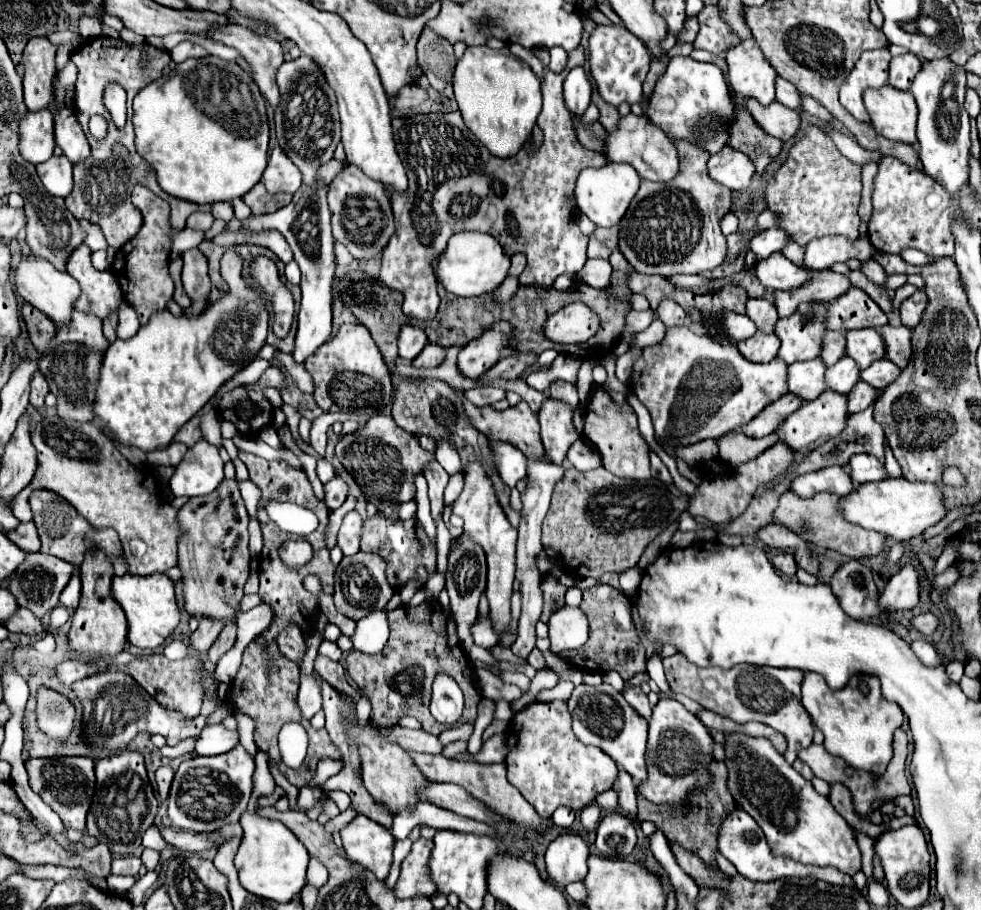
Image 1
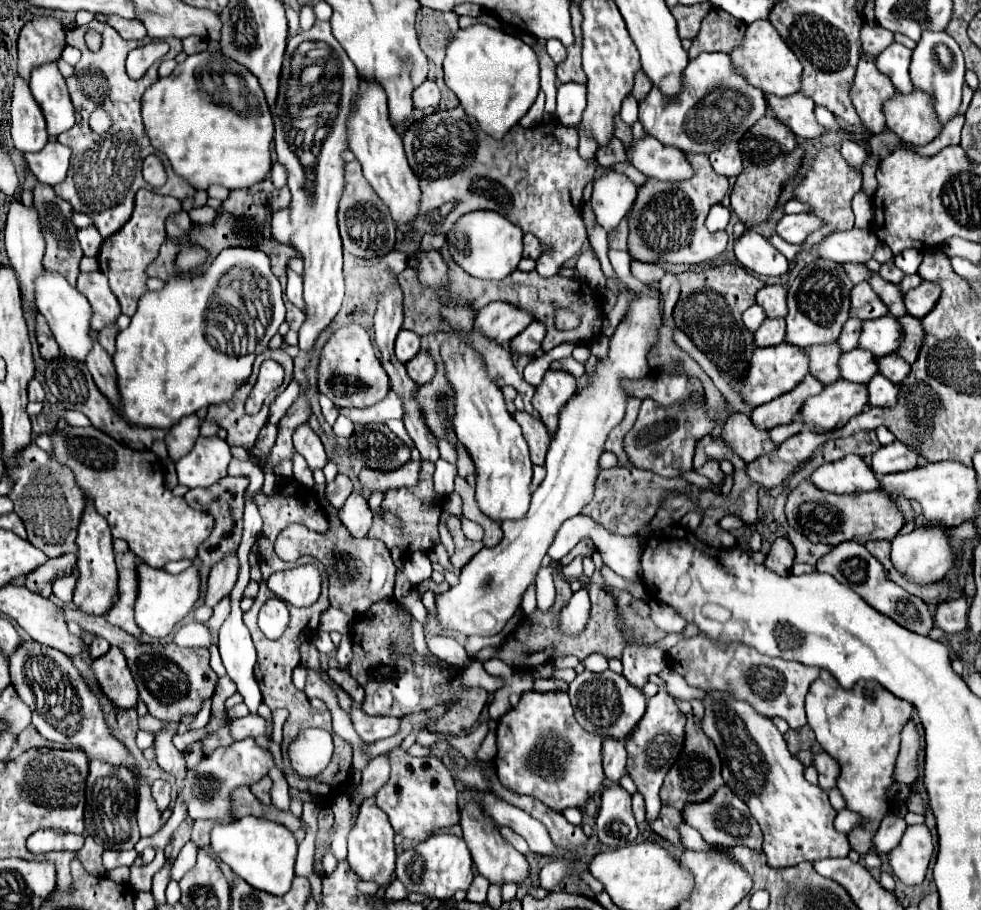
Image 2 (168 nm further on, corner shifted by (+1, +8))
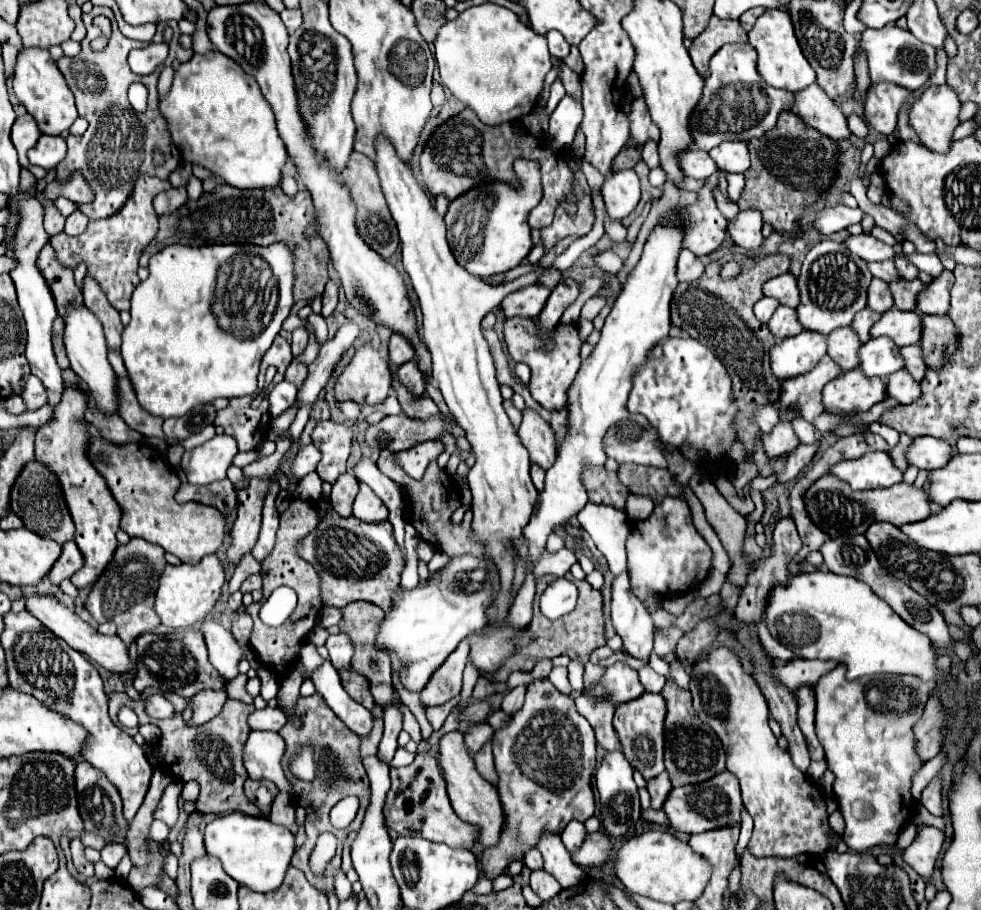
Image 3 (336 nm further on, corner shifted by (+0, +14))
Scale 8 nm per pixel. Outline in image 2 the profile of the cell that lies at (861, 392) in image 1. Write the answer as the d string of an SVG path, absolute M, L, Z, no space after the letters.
M884 375L872 377L872 381L868 383L868 393L870 393L868 397L870 405L876 407L894 407L898 399L898 387L890 383L890 379L886 379Z

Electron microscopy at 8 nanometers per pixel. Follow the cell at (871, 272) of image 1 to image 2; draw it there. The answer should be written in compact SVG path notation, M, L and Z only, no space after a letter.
M886 261L880 269L880 277L890 283L900 283L904 279L904 273L894 265L894 261Z

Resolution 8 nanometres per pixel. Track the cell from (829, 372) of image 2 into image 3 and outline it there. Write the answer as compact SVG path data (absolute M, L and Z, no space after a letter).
M851 327L835 329L827 335L827 355L841 367L841 371L851 371L857 367L859 339Z

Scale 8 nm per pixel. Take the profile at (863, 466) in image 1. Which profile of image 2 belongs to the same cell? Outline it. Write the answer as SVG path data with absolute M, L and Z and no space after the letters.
M894 441L892 445L880 447L872 459L870 459L870 467L880 473L896 473L896 471L910 471L916 469L918 463L918 451L906 447L902 441Z

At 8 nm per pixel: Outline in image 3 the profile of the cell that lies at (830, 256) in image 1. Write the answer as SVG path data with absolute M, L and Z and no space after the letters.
M861 233L861 235L851 235L843 241L843 245L857 257L861 257L863 261L885 261L885 259L893 259L895 251L893 247L885 245L883 241L875 239L873 235Z

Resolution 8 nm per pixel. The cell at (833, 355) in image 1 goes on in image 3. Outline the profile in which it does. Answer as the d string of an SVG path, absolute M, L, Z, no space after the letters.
M867 307L855 315L851 327L853 327L853 331L859 335L859 341L861 341L861 343L867 343L867 341L871 339L871 337L869 337L869 329L871 329L871 325L873 325L879 317L881 317L879 313L877 313L877 315L871 313L871 309L867 309Z

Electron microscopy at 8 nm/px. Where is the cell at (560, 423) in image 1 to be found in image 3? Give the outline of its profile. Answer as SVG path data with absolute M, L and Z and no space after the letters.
M505 319L505 341L507 341L507 349L509 355L515 361L527 363L531 367L531 381L529 381L529 391L533 395L533 399L537 403L541 403L541 407L545 407L547 411L561 411L567 403L567 389L573 383L579 365L581 365L581 357L579 357L579 349L583 345L583 341L577 335L575 325L567 325L567 327L557 327L549 339L555 339L555 349L547 351L545 343L537 337L535 331L535 321L533 319Z

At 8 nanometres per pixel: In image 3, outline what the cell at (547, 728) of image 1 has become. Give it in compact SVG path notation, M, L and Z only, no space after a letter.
M533 681L527 687L523 707L511 715L509 723L493 735L495 769L499 775L499 797L507 813L505 827L501 833L501 845L483 851L483 871L495 879L509 865L511 855L523 855L527 845L535 847L541 833L561 833L571 819L585 821L595 813L595 797L591 777L595 771L595 733L589 721L577 711L573 697L559 693L551 681Z

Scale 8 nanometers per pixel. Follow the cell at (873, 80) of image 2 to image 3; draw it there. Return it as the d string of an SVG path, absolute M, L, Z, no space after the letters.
M873 83L865 93L865 121L883 135L891 135L897 127L899 107L909 97L909 91L895 83Z

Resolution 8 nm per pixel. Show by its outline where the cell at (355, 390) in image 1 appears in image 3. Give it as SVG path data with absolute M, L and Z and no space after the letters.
M369 343L361 345L335 381L337 401L355 401L359 405L381 403L391 389L391 371L387 361Z

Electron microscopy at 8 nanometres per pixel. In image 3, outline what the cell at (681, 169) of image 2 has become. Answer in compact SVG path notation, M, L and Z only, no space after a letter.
M699 149L681 151L677 161L679 161L681 171L687 177L693 177L693 179L705 179L705 177L709 177L711 173L717 171L717 165L715 165L715 161L711 161L709 153L699 151Z

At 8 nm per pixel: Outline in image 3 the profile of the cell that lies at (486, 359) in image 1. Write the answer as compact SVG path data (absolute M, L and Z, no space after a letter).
M529 285L529 287L523 287L515 293L509 293L499 309L503 311L503 317L509 319L509 317L537 317L549 297L549 289L543 289L541 285Z

